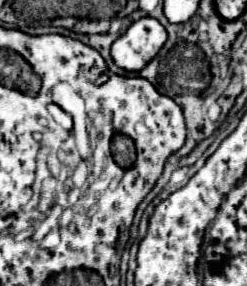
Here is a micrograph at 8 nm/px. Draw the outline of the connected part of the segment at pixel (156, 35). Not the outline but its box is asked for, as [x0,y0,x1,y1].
[111,17,165,71]

